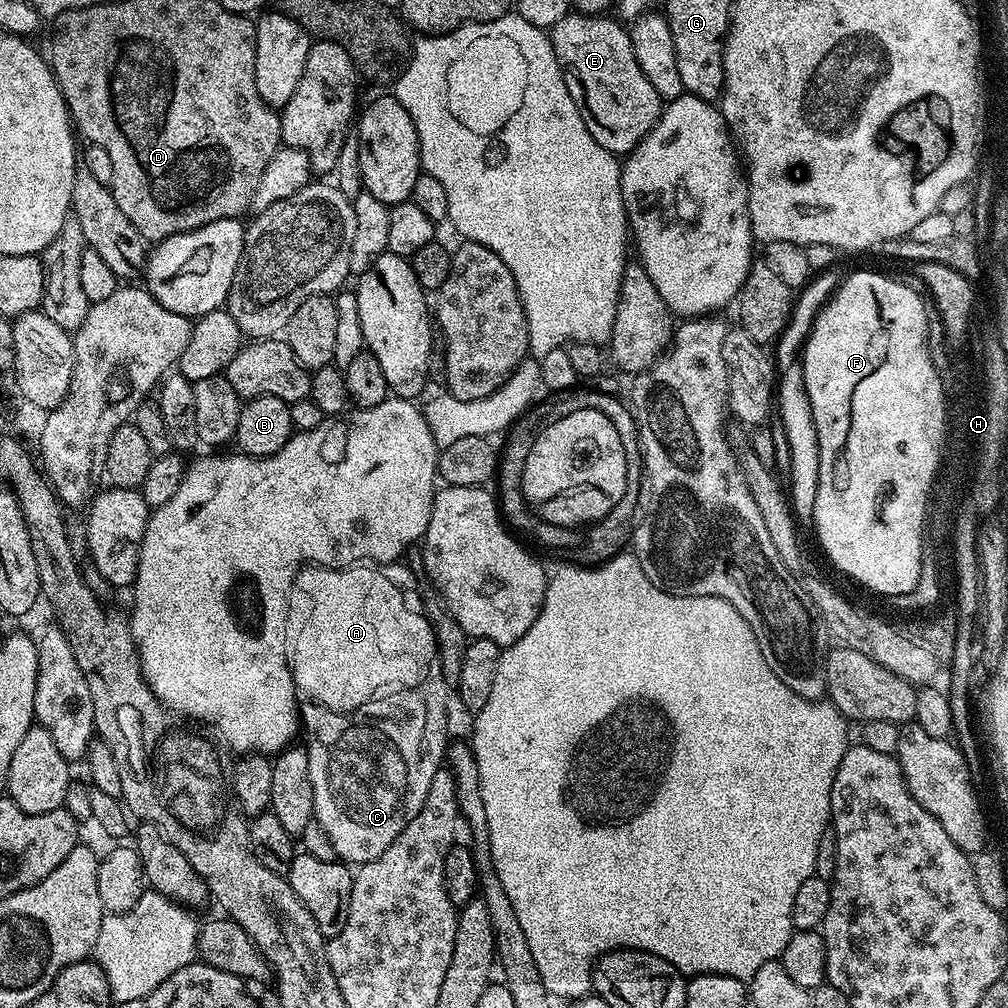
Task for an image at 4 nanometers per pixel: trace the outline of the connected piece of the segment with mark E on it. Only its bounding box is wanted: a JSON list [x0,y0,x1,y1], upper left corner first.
[550,11,662,154]

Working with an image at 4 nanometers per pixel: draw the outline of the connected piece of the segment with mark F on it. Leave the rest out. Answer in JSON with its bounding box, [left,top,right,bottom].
[802,272,940,597]

